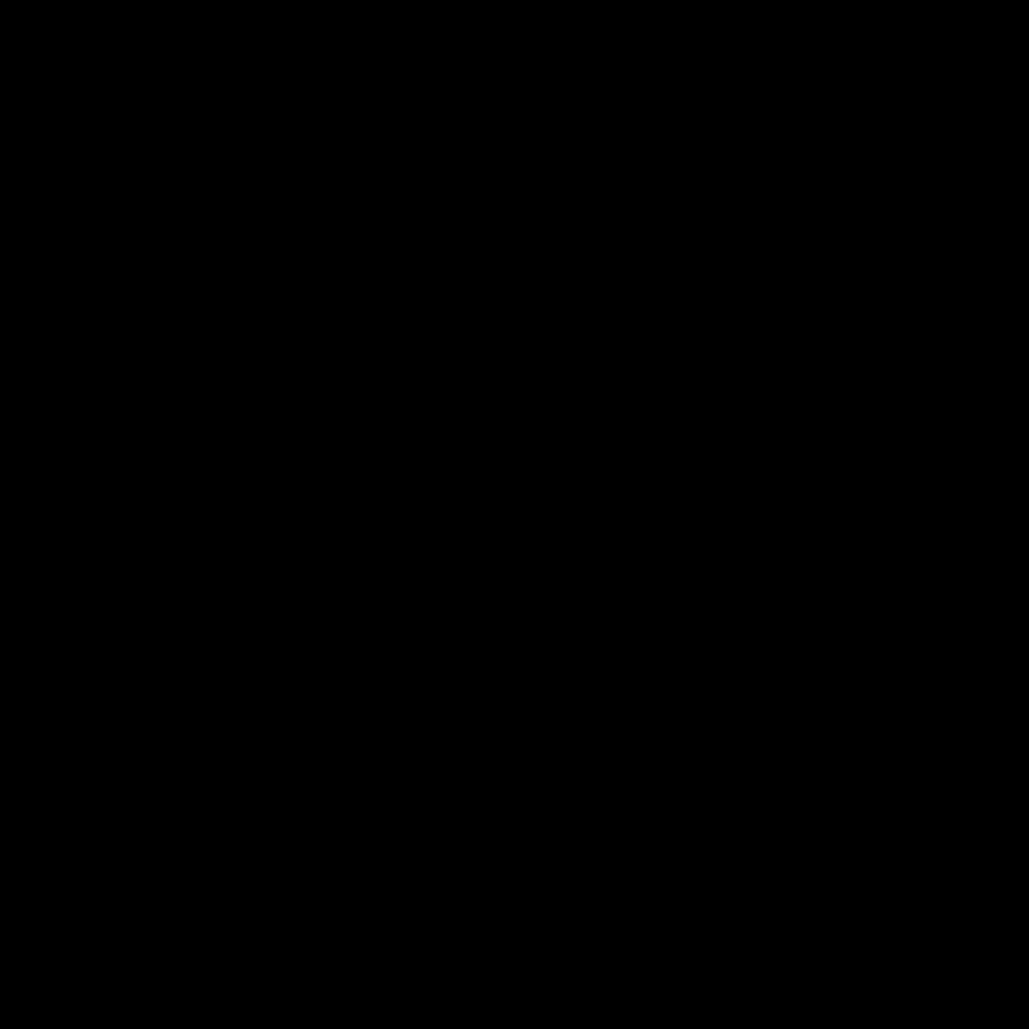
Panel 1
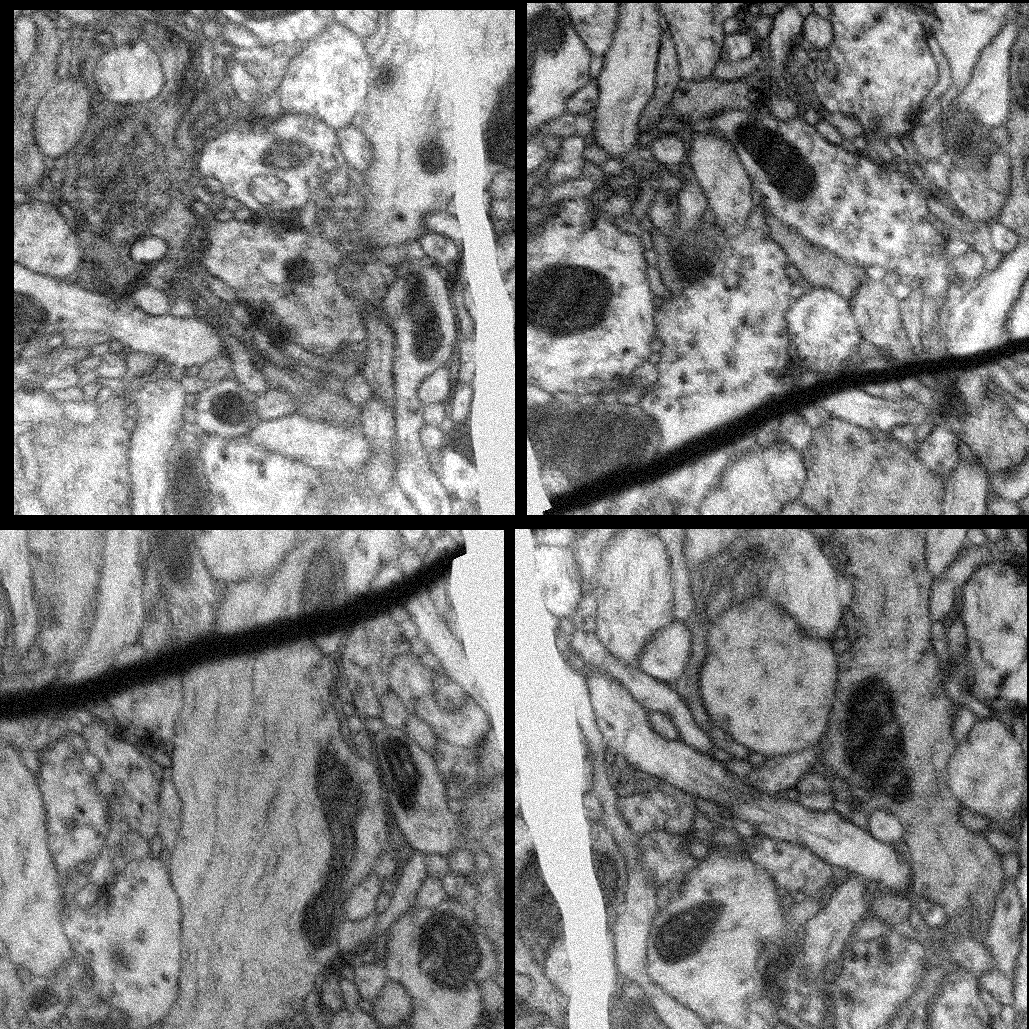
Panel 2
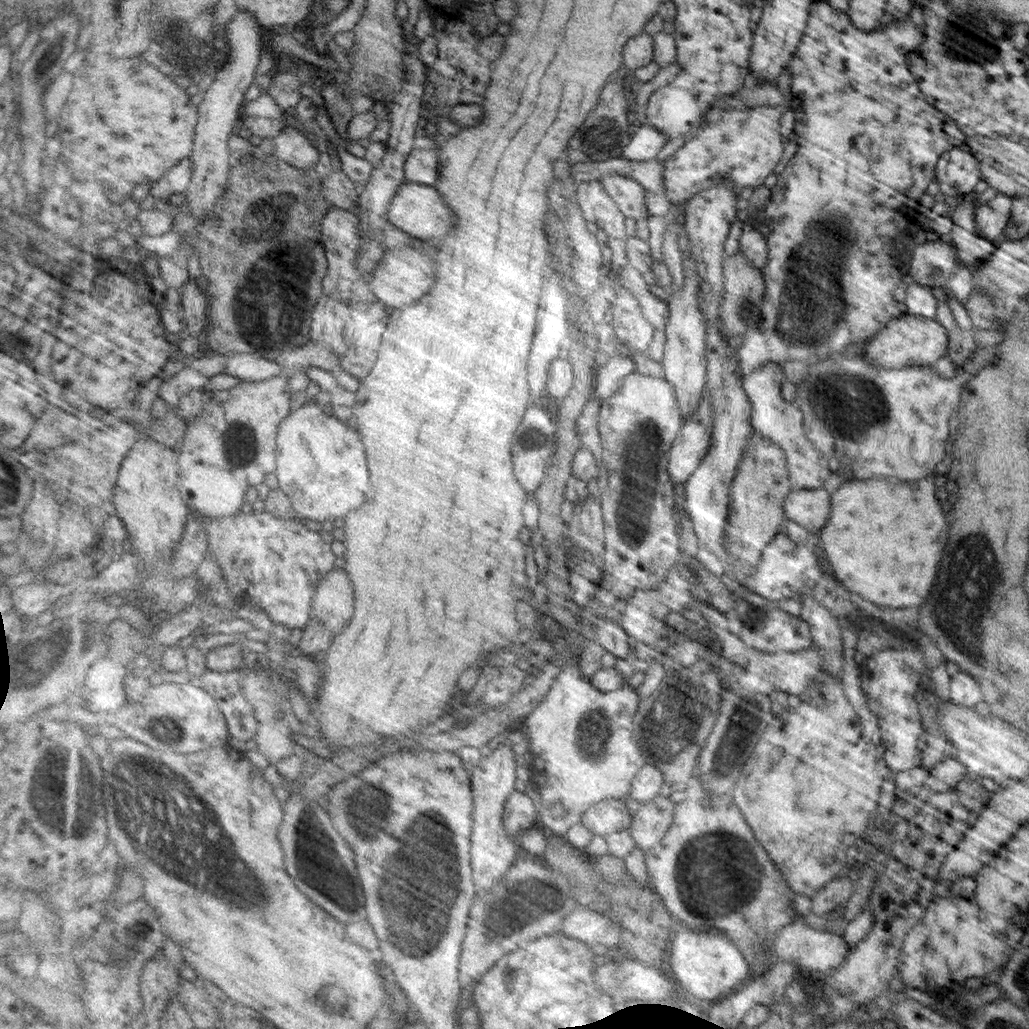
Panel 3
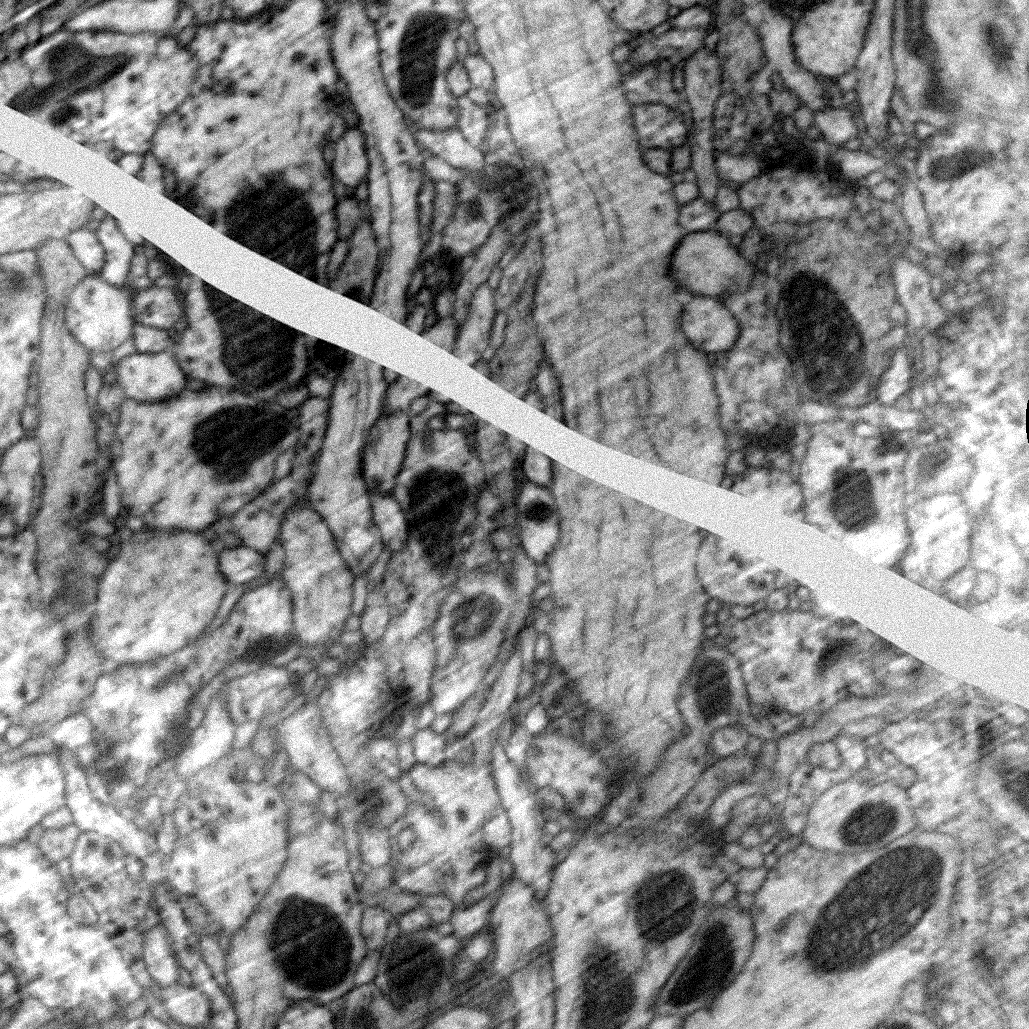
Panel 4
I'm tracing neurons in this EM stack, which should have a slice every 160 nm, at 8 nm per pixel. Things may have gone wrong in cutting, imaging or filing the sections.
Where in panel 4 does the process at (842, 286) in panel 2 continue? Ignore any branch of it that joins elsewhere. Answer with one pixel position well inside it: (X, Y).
(15, 222)

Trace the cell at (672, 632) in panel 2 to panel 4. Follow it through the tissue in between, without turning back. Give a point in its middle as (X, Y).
(239, 566)

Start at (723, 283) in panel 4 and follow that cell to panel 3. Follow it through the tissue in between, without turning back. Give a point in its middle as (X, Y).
(417, 210)

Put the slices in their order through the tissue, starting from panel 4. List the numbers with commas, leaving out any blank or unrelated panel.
4, 3, 2

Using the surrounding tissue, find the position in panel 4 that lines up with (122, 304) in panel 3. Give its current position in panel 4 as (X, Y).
(973, 367)

